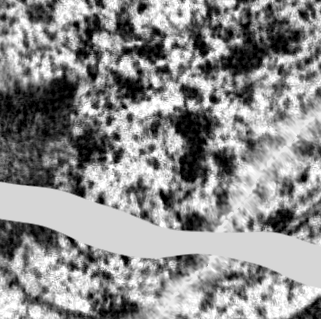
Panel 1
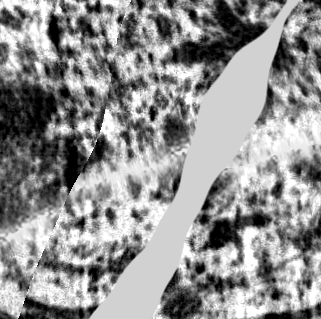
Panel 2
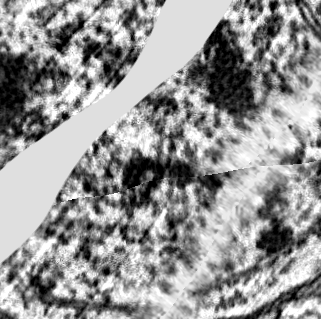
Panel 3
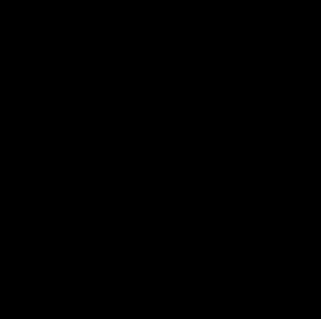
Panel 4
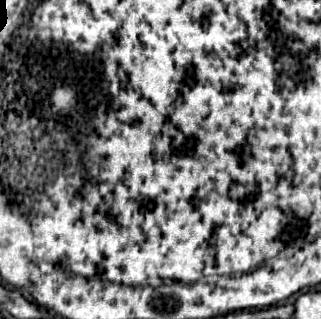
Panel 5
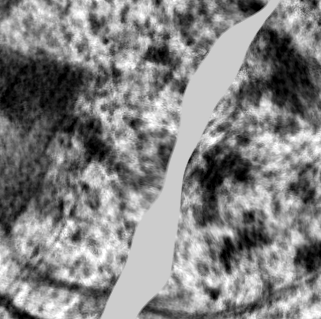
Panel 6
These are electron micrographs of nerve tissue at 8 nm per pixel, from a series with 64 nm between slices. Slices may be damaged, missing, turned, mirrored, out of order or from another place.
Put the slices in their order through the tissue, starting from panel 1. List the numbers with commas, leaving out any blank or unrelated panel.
1, 2, 6, 3, 5

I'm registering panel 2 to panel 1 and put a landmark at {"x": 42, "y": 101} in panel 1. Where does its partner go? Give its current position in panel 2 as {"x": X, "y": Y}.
{"x": 24, "y": 109}

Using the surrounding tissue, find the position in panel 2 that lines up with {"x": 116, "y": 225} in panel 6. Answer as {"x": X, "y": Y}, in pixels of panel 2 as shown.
{"x": 123, "y": 211}

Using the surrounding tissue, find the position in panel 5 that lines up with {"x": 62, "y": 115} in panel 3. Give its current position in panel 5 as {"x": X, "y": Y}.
{"x": 141, "y": 112}

